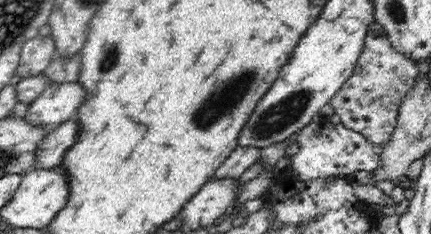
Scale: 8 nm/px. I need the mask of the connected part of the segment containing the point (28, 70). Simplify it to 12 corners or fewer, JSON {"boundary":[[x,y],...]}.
{"boundary":[[39,34],[21,47],[17,76],[44,72],[55,56],[54,38]]}

